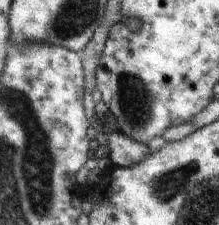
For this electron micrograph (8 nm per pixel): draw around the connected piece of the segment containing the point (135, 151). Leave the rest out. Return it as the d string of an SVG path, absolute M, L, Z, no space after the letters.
M118 130L108 135L108 148L113 166L118 167L129 167L138 163L149 150L144 143L136 142Z

